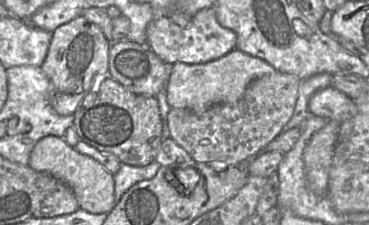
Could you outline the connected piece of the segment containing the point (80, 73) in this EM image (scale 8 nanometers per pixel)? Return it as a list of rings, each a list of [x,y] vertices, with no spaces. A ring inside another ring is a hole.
[[[79,16],[52,32],[48,53],[41,69],[51,83],[50,100],[56,113],[63,116],[74,115],[85,96],[95,88],[100,79],[108,75],[110,47],[111,41],[103,31],[84,16]]]

